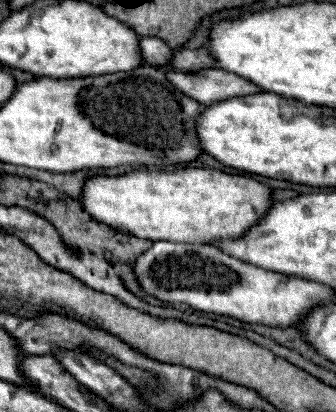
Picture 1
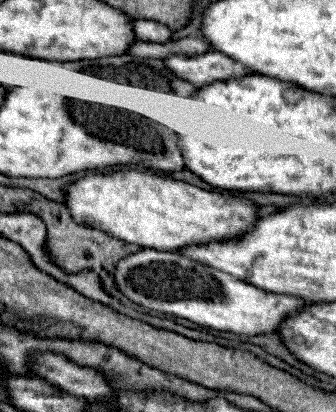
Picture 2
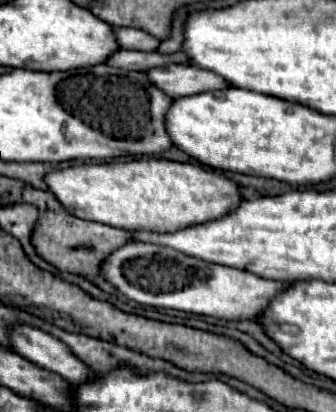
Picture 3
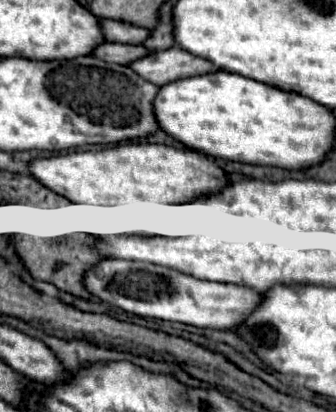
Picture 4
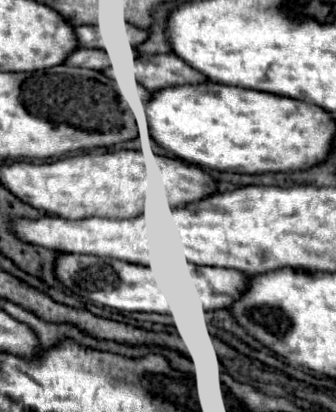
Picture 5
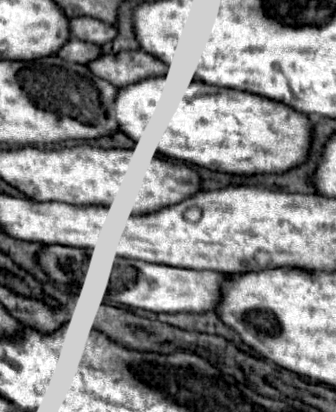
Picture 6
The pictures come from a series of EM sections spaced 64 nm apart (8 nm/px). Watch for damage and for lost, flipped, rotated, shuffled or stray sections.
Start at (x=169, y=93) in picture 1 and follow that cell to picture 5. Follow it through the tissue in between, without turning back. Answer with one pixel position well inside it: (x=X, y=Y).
(x=59, y=111)

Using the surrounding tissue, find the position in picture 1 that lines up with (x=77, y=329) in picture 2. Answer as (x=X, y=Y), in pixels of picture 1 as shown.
(x=81, y=320)

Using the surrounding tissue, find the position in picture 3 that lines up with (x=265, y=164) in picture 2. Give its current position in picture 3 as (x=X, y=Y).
(x=266, y=152)

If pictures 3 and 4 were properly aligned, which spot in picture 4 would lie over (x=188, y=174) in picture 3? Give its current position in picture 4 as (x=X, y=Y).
(x=189, y=161)

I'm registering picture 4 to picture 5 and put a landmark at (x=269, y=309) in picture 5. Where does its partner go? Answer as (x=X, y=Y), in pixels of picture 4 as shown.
(x=257, y=323)

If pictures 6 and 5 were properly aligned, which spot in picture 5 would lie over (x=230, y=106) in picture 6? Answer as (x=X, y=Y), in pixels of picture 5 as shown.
(x=230, y=104)

